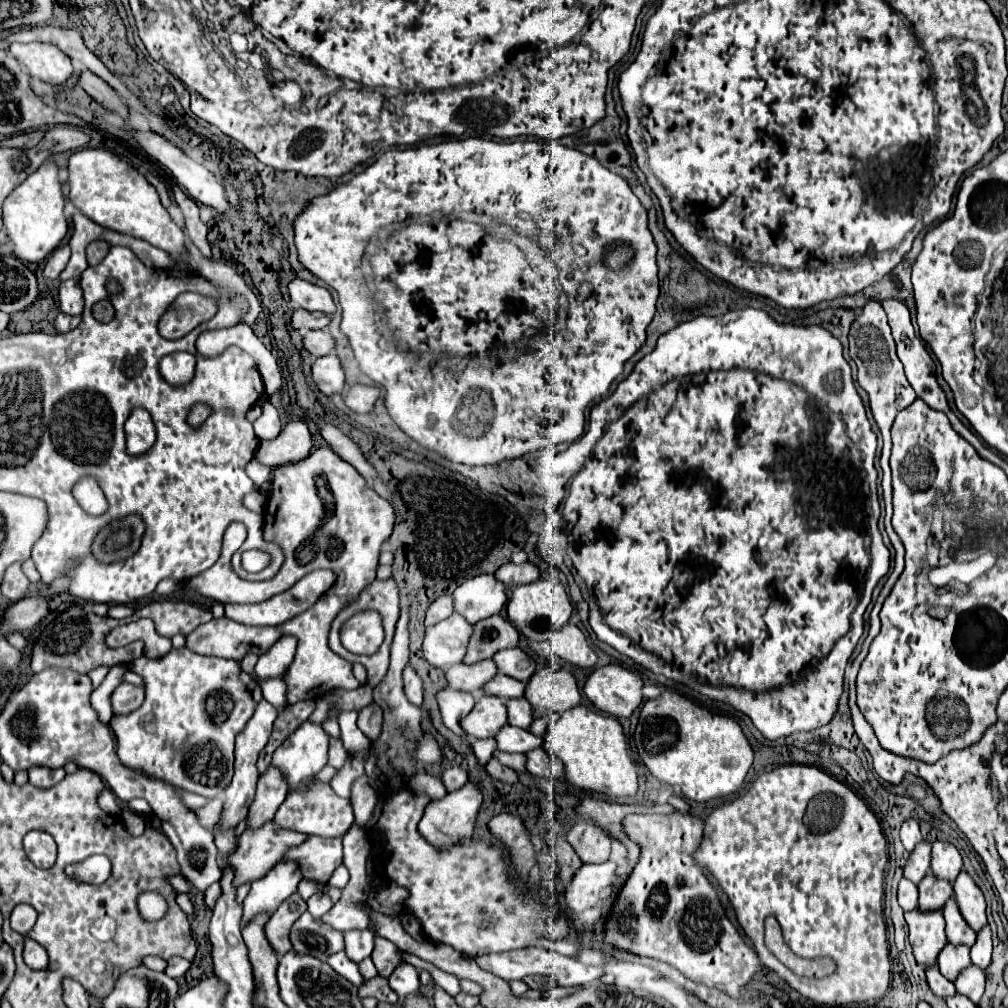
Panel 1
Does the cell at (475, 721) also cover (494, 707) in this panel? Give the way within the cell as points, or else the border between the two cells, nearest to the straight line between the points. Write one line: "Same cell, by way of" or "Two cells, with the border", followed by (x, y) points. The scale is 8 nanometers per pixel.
Same cell, by way of (484, 714)

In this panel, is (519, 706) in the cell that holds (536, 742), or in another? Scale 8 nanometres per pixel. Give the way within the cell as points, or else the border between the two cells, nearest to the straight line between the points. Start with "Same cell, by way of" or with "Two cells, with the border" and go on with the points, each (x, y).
Two cells, with the border (507, 723), (511, 724), (512, 726), (523, 728), (524, 730), (529, 730)

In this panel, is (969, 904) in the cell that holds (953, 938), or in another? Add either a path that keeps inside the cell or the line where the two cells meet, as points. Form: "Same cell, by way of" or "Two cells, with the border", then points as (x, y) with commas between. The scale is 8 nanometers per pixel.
Two cells, with the border (954, 896), (964, 920), (977, 933)

